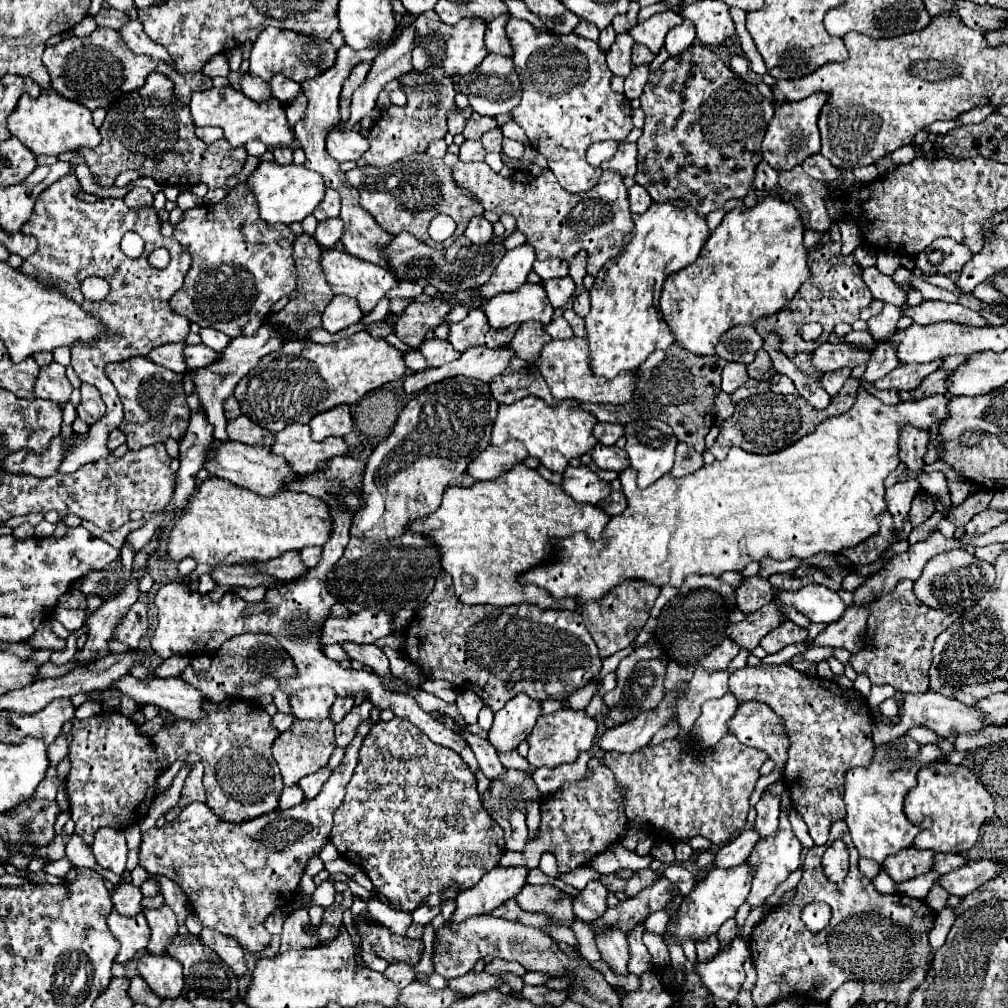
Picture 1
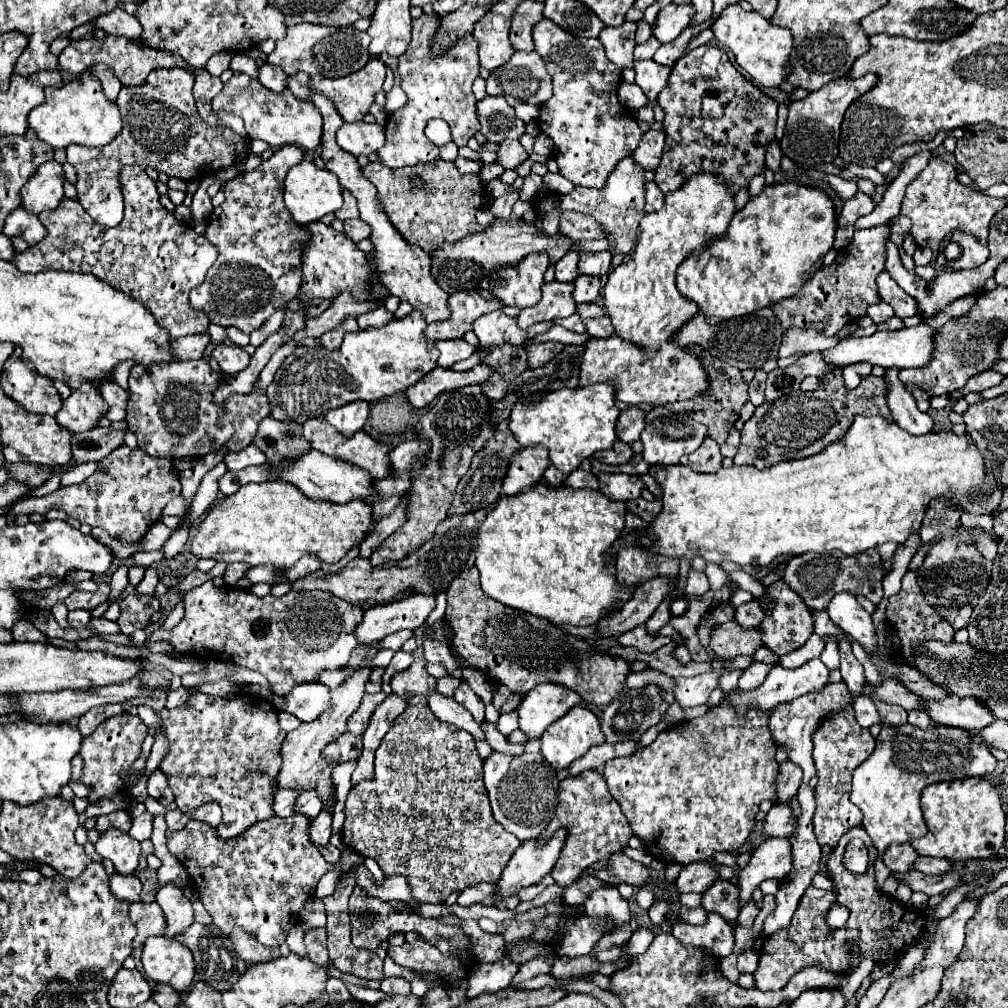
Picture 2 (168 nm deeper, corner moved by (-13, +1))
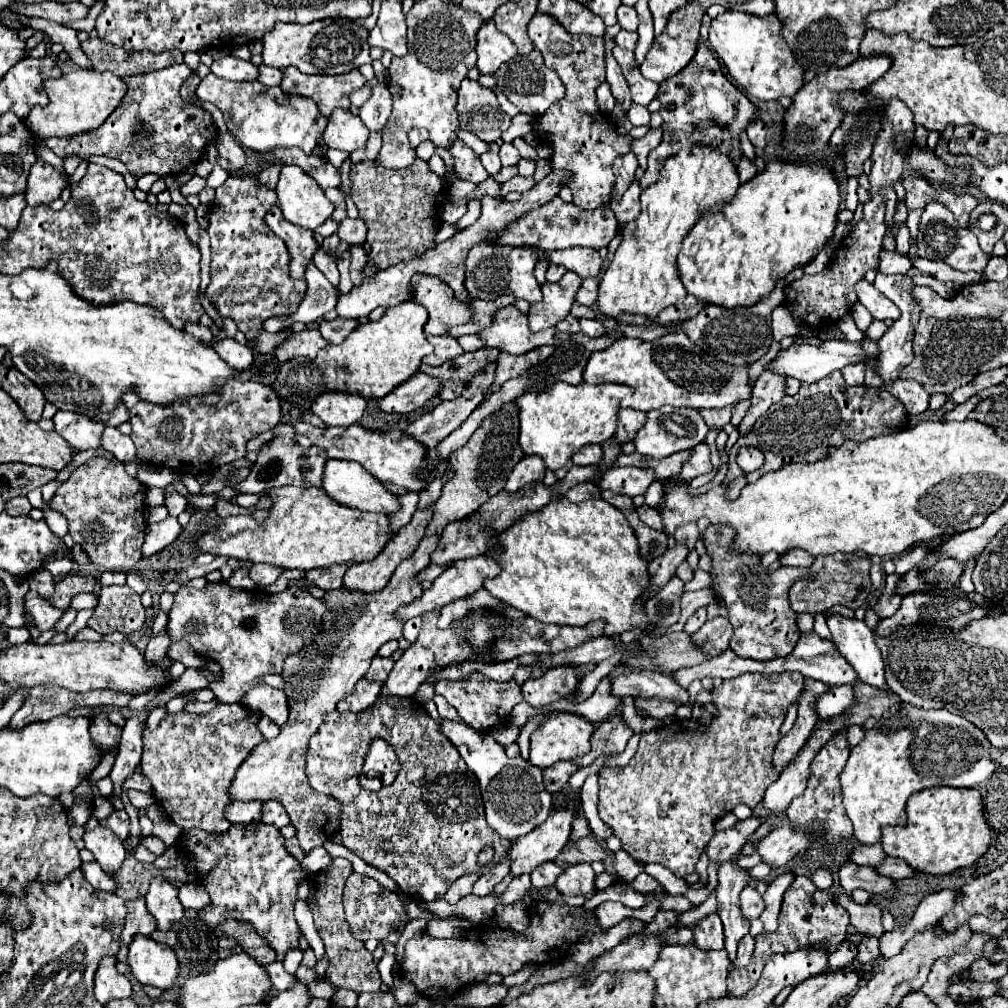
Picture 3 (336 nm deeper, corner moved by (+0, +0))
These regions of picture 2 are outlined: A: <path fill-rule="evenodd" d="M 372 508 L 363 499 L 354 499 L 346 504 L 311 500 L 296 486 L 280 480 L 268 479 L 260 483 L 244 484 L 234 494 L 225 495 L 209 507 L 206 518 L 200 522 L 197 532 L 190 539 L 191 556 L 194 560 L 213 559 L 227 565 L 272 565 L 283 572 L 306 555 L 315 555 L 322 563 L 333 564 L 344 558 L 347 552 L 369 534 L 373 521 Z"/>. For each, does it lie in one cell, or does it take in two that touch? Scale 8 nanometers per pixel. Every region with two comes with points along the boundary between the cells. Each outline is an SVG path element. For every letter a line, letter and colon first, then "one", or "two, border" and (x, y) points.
A: one

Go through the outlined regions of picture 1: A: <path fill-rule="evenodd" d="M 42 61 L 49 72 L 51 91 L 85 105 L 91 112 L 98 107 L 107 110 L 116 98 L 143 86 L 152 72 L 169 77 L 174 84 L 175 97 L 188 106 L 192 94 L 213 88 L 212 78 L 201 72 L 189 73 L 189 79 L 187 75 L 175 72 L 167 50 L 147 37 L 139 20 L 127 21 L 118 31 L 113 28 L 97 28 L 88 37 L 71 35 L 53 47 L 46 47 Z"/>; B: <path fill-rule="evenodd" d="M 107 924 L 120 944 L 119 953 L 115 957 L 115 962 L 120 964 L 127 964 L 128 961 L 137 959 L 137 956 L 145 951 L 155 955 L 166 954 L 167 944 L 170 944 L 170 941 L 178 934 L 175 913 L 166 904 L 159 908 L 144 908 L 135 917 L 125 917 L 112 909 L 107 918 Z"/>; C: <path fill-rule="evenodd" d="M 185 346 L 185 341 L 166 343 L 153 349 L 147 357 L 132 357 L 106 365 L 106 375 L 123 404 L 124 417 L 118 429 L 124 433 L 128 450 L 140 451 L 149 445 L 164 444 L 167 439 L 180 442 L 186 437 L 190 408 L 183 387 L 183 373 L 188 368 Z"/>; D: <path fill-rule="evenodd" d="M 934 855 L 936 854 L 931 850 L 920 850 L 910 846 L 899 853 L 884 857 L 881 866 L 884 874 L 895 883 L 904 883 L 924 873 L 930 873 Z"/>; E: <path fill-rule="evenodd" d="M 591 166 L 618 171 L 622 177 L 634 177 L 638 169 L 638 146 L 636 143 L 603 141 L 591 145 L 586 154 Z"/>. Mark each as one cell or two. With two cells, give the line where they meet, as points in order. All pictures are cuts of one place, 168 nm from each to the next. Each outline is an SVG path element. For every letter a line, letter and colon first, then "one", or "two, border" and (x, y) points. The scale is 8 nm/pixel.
A: two, border (118, 31), (121, 40), (133, 52), (162, 59), (171, 65)
B: two, border (142, 911), (150, 929), (150, 937), (145, 950)
C: two, border (146, 357), (157, 364), (182, 374)
D: one
E: two, border (620, 143), (614, 153), (604, 160), (600, 166)

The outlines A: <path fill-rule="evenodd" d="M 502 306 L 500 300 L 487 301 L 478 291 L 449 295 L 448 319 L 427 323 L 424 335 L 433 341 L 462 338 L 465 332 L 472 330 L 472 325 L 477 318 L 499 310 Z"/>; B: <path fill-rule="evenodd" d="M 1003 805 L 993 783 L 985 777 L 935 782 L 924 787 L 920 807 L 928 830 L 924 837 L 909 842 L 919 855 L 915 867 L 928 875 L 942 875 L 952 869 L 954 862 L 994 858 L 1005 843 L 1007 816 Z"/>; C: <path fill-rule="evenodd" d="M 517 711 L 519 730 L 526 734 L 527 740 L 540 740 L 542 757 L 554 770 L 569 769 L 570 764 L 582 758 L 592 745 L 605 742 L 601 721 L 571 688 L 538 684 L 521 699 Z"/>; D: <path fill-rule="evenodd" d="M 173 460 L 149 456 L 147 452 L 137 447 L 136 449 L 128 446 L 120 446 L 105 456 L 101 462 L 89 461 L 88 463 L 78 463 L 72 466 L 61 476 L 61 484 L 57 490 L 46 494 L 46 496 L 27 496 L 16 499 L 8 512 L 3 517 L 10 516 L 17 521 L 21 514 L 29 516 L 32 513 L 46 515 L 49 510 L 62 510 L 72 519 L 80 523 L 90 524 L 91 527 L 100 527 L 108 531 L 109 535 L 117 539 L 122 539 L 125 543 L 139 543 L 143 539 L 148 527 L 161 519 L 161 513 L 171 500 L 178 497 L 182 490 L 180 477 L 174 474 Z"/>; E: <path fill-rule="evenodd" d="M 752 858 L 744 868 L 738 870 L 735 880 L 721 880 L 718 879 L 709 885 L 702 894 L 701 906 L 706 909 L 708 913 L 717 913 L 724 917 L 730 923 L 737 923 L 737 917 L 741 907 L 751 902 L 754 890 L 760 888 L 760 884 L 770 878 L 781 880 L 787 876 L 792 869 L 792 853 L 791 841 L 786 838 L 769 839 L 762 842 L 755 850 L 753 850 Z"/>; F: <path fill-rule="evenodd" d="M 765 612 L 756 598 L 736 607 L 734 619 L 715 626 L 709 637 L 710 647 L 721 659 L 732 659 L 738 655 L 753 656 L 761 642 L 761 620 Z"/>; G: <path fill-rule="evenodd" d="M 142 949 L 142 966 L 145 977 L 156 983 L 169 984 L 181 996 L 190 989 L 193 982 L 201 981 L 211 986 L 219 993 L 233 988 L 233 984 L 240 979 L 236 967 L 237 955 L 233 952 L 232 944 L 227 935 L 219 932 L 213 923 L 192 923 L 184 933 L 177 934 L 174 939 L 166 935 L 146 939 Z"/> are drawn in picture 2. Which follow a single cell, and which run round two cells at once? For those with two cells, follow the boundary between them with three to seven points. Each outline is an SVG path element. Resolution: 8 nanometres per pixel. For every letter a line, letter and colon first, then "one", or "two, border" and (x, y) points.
A: one
B: two, border (919, 856), (943, 857), (949, 859), (952, 863)
C: two, border (582, 704), (574, 705), (564, 715), (559, 717), (541, 734), (539, 739)
D: two, border (98, 462), (93, 472), (81, 482), (62, 486)
E: two, border (735, 879), (738, 891), (737, 904), (740, 907)
F: two, border (732, 619), (744, 627), (758, 627)
G: two, border (174, 939), (180, 941), (191, 953), (196, 979)

